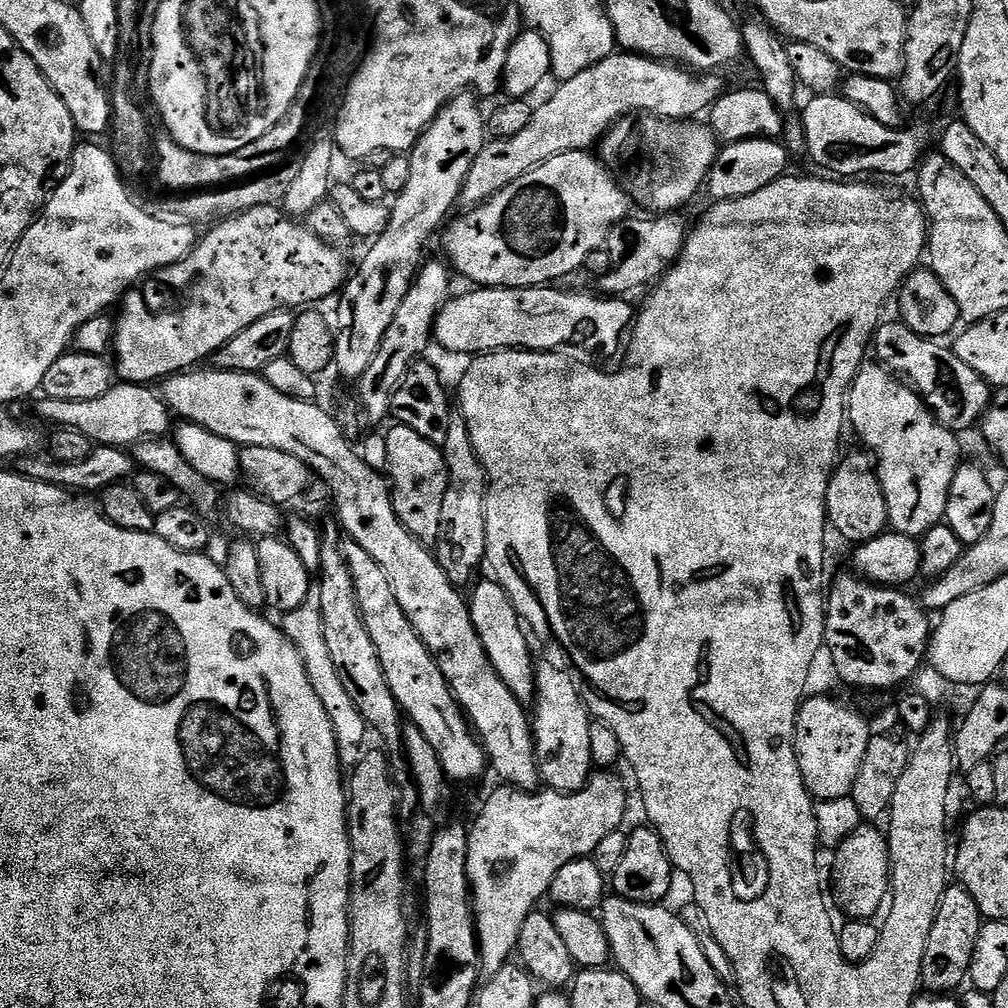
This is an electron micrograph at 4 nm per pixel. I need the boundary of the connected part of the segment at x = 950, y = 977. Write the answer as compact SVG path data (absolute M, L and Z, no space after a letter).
M959 882L949 883L942 894L934 926L930 926L930 938L926 942L926 958L922 958L920 982L929 993L952 994L955 993L955 988L965 987L963 984L966 984L972 971L974 946L978 942L981 923L978 902L970 898L970 894Z

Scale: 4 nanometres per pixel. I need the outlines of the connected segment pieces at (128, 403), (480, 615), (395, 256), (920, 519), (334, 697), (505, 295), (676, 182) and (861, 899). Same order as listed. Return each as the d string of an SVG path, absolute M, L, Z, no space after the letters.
M116 382L110 390L106 390L106 394L102 394L102 398L90 398L90 402L66 402L44 398L41 399L40 416L44 420L49 420L56 428L73 428L86 434L86 438L90 438L93 445L127 449L129 446L135 446L140 440L155 440L167 433L164 431L167 430L168 419L170 419L168 406L157 393L155 396L152 390L151 387L143 384Z
M483 578L477 579L470 588L472 596L469 595L467 597L470 618L474 622L474 630L478 630L478 638L482 642L482 646L486 650L486 654L498 674L498 678L502 678L502 682L506 682L510 694L517 696L521 704L525 706L531 705L538 695L536 690L536 670L538 664L537 661L532 661L532 648L528 645L527 636L529 633L521 621L520 612L514 606L510 594L506 594L504 587L500 585L495 578L487 579L488 580L483 580Z
M465 90L438 113L429 128L424 129L420 141L413 146L408 156L410 178L406 181L406 186L402 186L402 190L395 193L396 204L391 205L392 213L386 230L367 245L368 253L365 254L360 269L357 272L355 269L349 275L339 293L338 324L334 329L334 368L352 382L359 381L360 377L366 374L370 362L374 362L374 354L378 354L378 346L382 346L382 338L386 338L386 330L390 330L394 322L394 314L398 314L398 306L402 306L402 298L406 298L406 294L412 289L416 274L422 267L422 261L425 259L424 247L427 246L428 239L436 231L440 232L449 217L453 215L452 207L457 207L460 191L466 182L466 174L470 174L470 166L474 166L474 158L482 154L485 143L489 139L486 112L480 109L479 102L481 103L471 91Z
M865 362L858 370L848 391L846 420L851 431L853 428L864 439L863 447L874 457L874 467L886 494L891 531L923 538L934 525L944 520L946 514L950 486L962 463L957 433L937 422L931 410L924 405L923 398L879 362Z
M309 595L307 602L298 606L298 610L283 613L282 627L294 642L302 662L306 666L306 674L310 678L310 686L314 686L314 694L326 706L326 714L330 714L330 722L334 726L334 738L340 755L340 767L344 770L355 768L361 756L366 751L364 739L370 736L368 724L362 718L358 706L354 706L354 698L342 686L342 678L338 678L338 670L334 661L330 659L330 649L326 647L326 630L322 630L322 610L320 609L319 595Z
M541 286L538 288L481 288L468 290L472 292L464 292L460 297L449 299L448 303L438 314L436 319L436 327L434 329L434 340L438 345L441 344L448 352L472 352L471 354L483 354L485 352L498 352L501 350L527 350L530 352L554 352L557 350L567 349L567 344L585 344L588 348L600 348L600 352L604 356L612 356L616 351L621 351L622 345L625 343L626 337L629 335L630 329L634 324L634 308L627 304L627 299L613 298L603 294L595 294L591 296L588 292L563 292L560 286Z
M647 114L639 118L625 118L609 128L598 145L598 152L609 169L622 177L623 187L635 203L637 200L642 207L649 208L652 214L676 214L681 211L683 204L690 203L702 192L718 153L716 133L707 123L696 123L700 122L664 120L661 116Z
M862 824L839 844L833 856L834 898L839 908L849 919L873 919L880 906L885 905L890 892L891 864L887 835L875 825Z

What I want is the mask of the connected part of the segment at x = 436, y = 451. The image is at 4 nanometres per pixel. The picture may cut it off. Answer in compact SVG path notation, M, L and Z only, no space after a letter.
M393 423L392 429L386 432L386 458L388 459L387 475L390 477L392 505L406 530L414 534L422 543L435 545L438 538L438 526L442 526L442 498L446 498L448 489L448 467L444 461L443 451L437 445L426 442L418 430L405 424Z

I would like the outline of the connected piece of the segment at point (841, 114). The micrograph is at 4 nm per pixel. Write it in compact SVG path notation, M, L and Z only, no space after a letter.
M816 94L811 97L812 101L804 108L804 116L802 115L802 123L804 125L804 143L806 145L807 155L812 155L812 160L820 168L825 168L825 173L831 174L836 178L864 178L867 172L908 172L915 173L919 163L924 159L929 151L928 132L924 128L908 128L909 126L891 128L890 126L882 126L882 122L878 122L878 118L874 118L866 110L862 110L854 102L850 102L842 94Z

